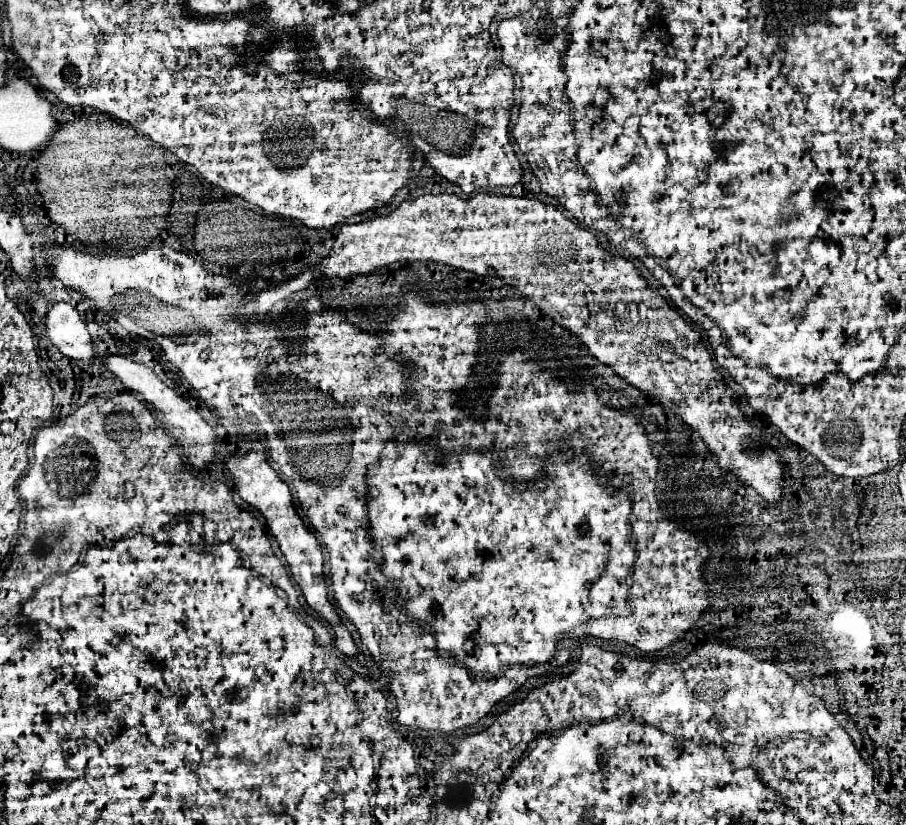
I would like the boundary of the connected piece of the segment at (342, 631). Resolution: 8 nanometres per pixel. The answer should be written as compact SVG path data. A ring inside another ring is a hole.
M336 617L334 621L330 621L330 623L332 623L334 631L336 631L336 635L334 635L334 643L336 643L338 651L344 653L344 655L350 655L350 657L358 655L358 647L356 647L356 643L354 643L352 635L348 633L348 629L346 629L344 625L338 623L338 617ZM338 625L340 625L340 629L338 629Z

